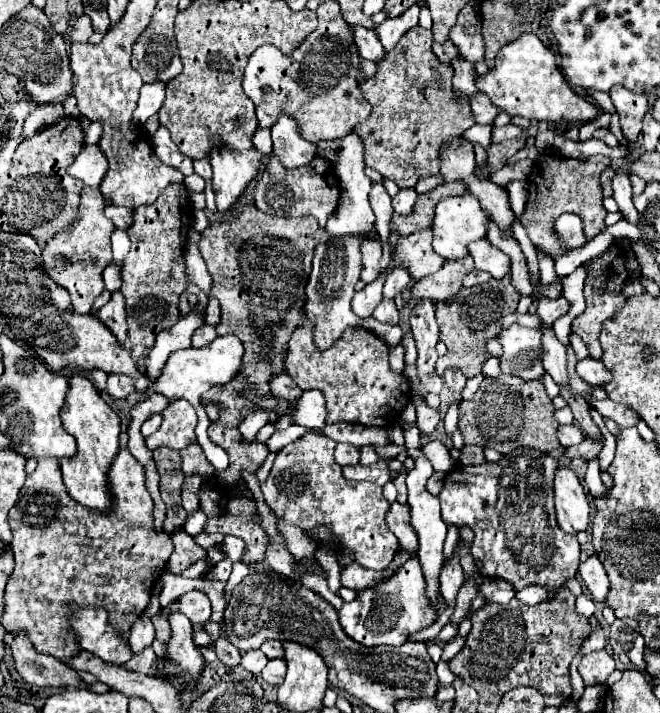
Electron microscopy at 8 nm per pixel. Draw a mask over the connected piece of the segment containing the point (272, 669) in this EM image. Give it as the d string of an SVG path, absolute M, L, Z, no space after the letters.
M282 658L278 660L270 660L266 664L266 668L262 670L262 678L268 682L268 684L274 684L274 686L280 686L284 682L284 674L286 674L286 664Z

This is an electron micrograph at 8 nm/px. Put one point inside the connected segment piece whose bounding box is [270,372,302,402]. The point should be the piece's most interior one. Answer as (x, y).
(283, 388)

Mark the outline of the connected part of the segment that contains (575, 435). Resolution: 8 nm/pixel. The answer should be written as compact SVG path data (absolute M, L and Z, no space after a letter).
M570 424L570 426L560 426L558 428L558 440L562 446L574 446L574 444L580 444L584 440L584 434L578 426Z

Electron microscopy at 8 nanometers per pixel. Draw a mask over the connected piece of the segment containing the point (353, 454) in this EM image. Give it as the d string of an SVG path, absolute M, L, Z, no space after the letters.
M336 444L336 462L340 466L356 466L360 462L360 450L352 444Z

